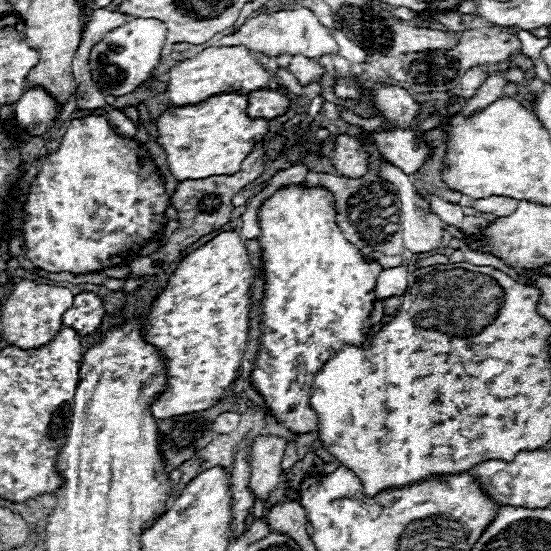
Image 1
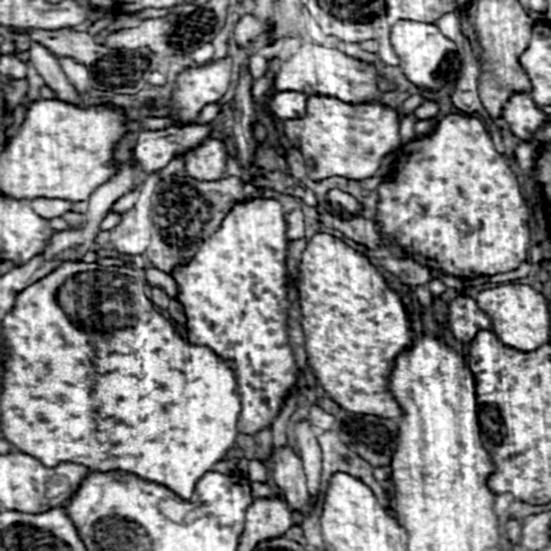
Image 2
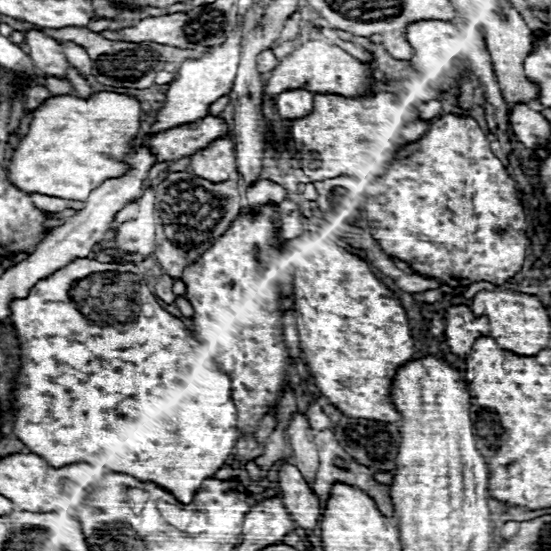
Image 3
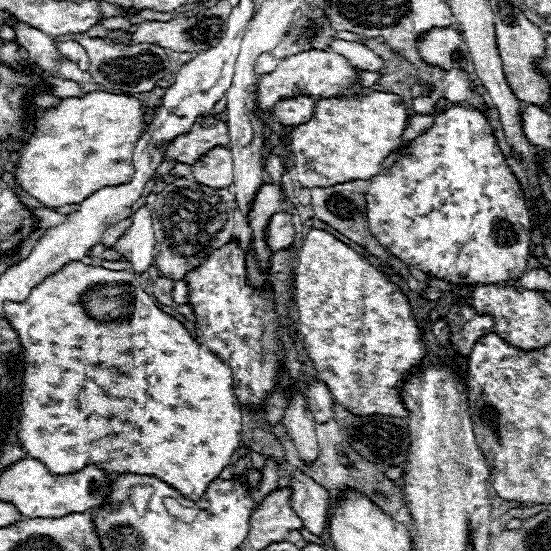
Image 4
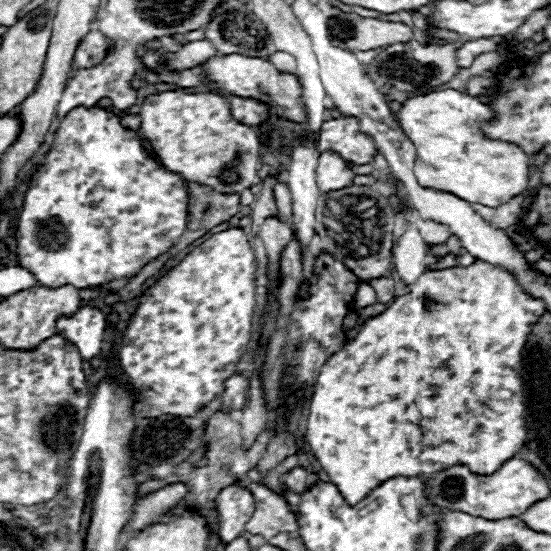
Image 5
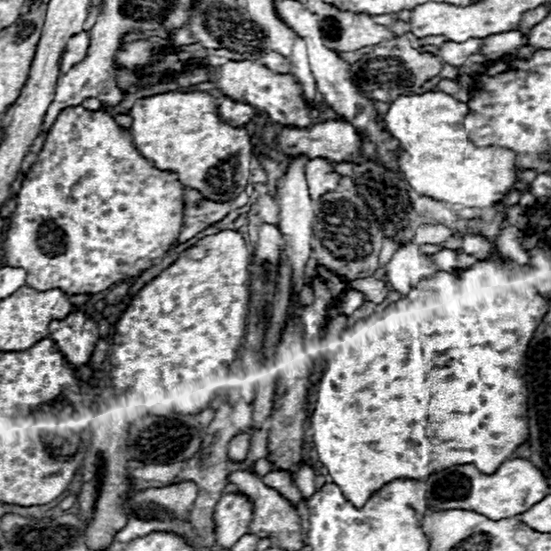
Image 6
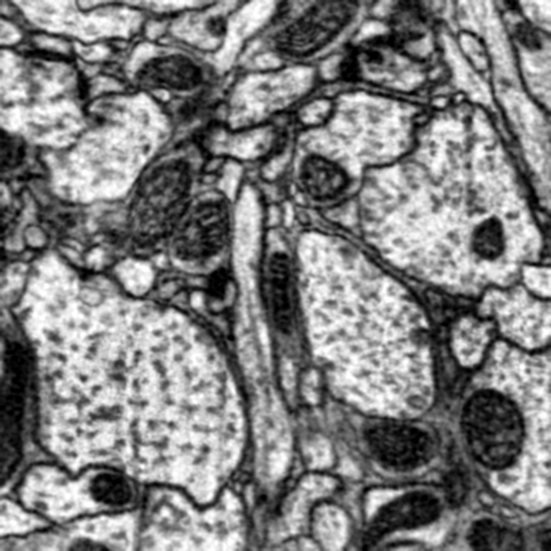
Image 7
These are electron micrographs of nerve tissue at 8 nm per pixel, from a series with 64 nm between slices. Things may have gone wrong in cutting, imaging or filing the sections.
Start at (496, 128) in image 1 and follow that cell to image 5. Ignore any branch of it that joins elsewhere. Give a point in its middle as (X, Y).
(453, 154)

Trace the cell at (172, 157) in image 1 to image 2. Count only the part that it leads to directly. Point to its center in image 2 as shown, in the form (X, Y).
(339, 140)

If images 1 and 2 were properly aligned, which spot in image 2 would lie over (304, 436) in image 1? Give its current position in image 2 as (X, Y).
(246, 436)

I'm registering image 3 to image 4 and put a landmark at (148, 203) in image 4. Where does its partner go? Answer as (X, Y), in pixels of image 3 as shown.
(151, 199)

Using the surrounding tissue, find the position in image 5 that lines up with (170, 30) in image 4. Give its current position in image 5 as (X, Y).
(380, 30)

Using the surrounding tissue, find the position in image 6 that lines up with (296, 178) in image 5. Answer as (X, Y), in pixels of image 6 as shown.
(289, 179)

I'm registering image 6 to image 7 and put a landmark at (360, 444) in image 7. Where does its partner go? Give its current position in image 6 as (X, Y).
(197, 443)

